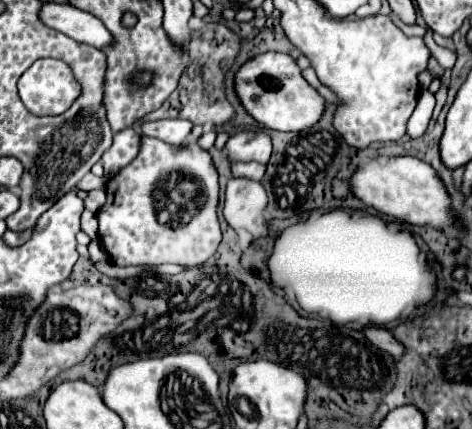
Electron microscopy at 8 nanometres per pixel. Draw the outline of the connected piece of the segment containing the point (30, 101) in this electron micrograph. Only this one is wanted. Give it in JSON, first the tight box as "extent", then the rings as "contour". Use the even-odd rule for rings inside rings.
{"extent":[19,59,81,115],"contour":[[[41,59],[35,61],[19,79],[19,97],[25,107],[35,115],[61,115],[65,113],[81,95],[81,85],[75,79],[73,71],[67,63],[57,59]],[[39,65],[41,65],[41,81],[39,81]]]}

